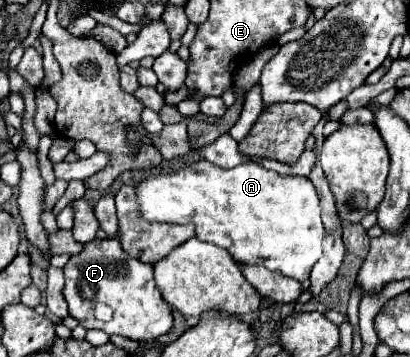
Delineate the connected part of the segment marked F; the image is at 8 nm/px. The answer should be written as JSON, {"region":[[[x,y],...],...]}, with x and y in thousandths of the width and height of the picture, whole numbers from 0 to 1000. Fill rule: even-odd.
{"region":[[[227,669],[202,686],[202,703],[168,725],[159,742],[159,810],[154,826],[168,849],[168,882],[188,894],[207,922],[246,922],[261,938],[300,938],[324,955],[378,955],[383,944],[412,933],[422,916],[422,882],[402,838],[373,787],[373,742],[339,731],[300,703],[290,669]],[[256,854],[271,866],[271,899],[237,888],[237,860]]]}

